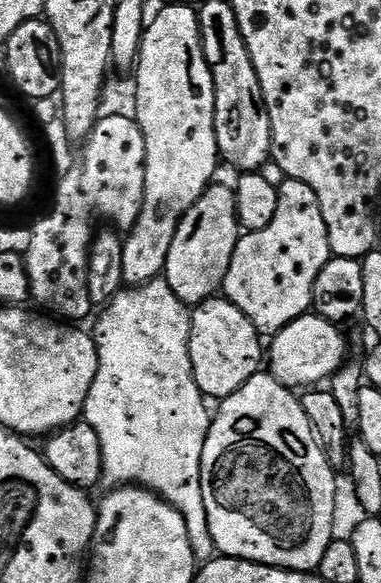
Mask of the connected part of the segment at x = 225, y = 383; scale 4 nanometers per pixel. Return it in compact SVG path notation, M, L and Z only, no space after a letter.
M223 296L208 298L205 302L201 302L199 306L191 311L192 327L190 328L190 364L194 372L194 380L198 384L200 393L205 399L223 400L231 396L234 392L238 392L248 381L261 373L262 363L266 358L266 350L260 342L262 335L254 328L254 324L250 324L248 317L242 313L234 303L228 301Z

